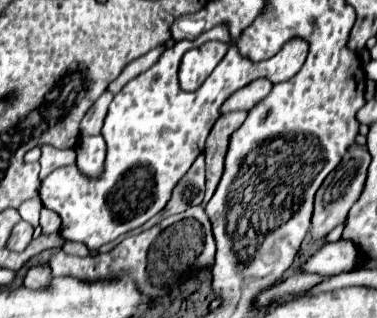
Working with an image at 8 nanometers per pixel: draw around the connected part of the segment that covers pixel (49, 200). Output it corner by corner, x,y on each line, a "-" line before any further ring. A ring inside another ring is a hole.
216,25
214,29
202,33
198,39
194,41
178,41
174,47
166,49
160,59
144,73
140,73
138,77
134,77
132,81
128,81
122,91
118,95
114,95
114,101
110,103
104,127
102,127
102,135
106,139
108,145
108,155
106,155
106,169
102,173
102,177
98,179
90,179
84,177
76,165
68,165
68,167
60,167
54,173
50,173
40,187
40,199
48,209
54,209
60,217
62,217
62,237
66,241
82,241
86,243
90,249
100,249
104,243
114,241
116,237
144,225
150,217
154,217
158,211
164,209
164,205
170,199
170,193
174,189
174,185
180,181
180,177
190,169
190,165
194,163
194,159
204,151
204,141
212,129
212,125
218,119
218,107
240,87
248,85
250,81
258,79
258,77
266,77
272,83
282,83
288,81
290,77
294,77
300,67
306,61
306,53
308,53
308,43
302,37
292,37
290,41
284,43
284,47
270,57
268,61
250,61
246,57
242,57
238,53
236,47
232,47
232,35
228,31
226,25
-
206,41
224,41
228,43
228,51
224,55
224,59
216,65
216,69
212,71
212,75
192,93
182,91
178,85
178,65
182,55
192,49
198,47

